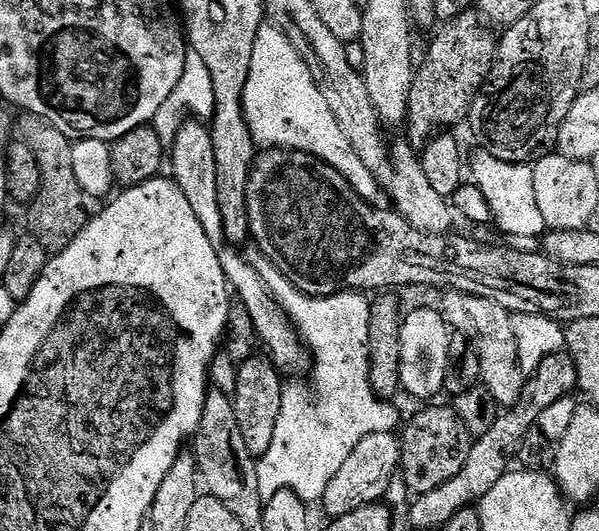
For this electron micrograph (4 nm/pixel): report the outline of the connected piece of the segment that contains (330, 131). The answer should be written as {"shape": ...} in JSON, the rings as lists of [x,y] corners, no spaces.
{"shape":[[[270,24],[260,27],[254,44],[254,60],[250,60],[250,80],[246,84],[244,93],[244,115],[246,124],[252,133],[252,139],[260,148],[301,150],[320,158],[326,164],[330,164],[330,168],[334,168],[339,174],[346,176],[346,180],[358,192],[360,198],[371,199],[373,197],[372,189],[377,189],[378,186],[376,178],[370,172],[370,168],[366,168],[366,164],[362,164],[362,160],[358,160],[358,152],[354,152],[350,140],[346,140],[346,132],[342,132],[338,120],[332,117],[330,104],[326,104],[322,100],[322,92],[318,92],[315,88],[300,90],[300,74],[302,78],[303,65],[302,56],[298,56],[298,52],[290,44],[290,40],[276,36],[275,27]]]}

